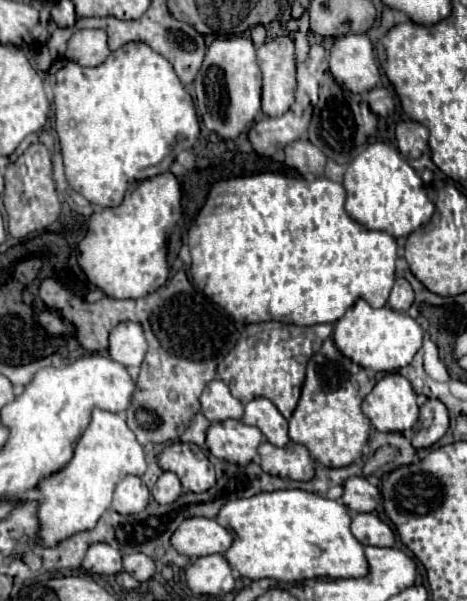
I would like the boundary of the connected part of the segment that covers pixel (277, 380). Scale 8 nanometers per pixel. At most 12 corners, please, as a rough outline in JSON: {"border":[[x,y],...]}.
{"border":[[247,325],[219,363],[233,397],[289,419],[331,325]]}

